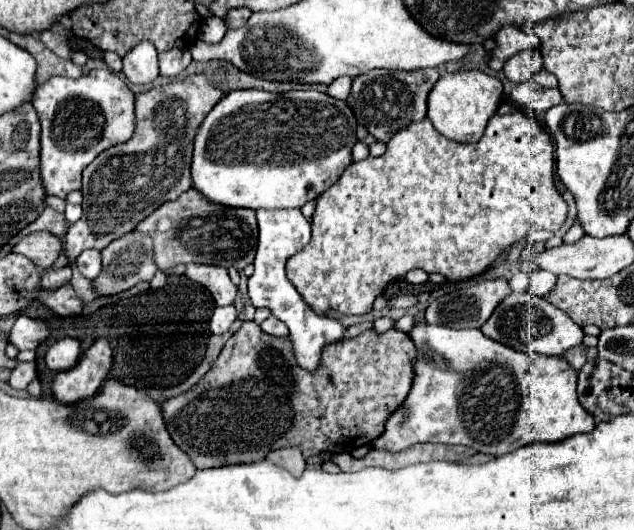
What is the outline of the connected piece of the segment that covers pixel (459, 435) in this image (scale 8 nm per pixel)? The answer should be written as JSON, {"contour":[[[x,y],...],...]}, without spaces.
{"contour":[[[423,322],[415,324],[409,336],[417,350],[411,392],[407,394],[403,406],[399,406],[399,410],[387,418],[385,432],[373,442],[373,448],[399,452],[415,444],[441,442],[469,446],[489,456],[503,456],[533,442],[559,442],[573,434],[591,432],[595,428],[593,416],[583,410],[577,400],[577,372],[563,362],[563,356],[515,352],[483,336],[477,328],[455,330]]]}

